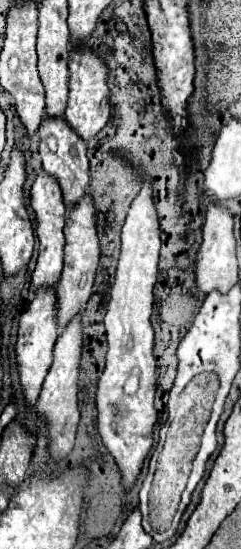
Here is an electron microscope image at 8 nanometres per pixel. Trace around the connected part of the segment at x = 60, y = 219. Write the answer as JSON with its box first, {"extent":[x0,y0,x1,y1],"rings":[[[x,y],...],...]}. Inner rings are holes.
{"extent":[30,172,66,290],"rings":[[[40,172],[32,184],[32,198],[30,198],[30,206],[36,214],[36,236],[40,240],[40,256],[38,256],[38,264],[36,270],[32,274],[32,290],[36,288],[46,288],[54,286],[54,282],[60,280],[60,272],[62,272],[62,264],[64,264],[64,234],[62,228],[66,224],[66,206],[62,200],[62,192],[60,192],[60,184],[56,178],[52,178],[48,172]]]}

